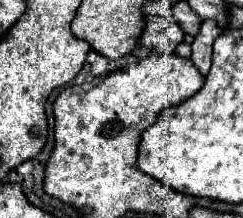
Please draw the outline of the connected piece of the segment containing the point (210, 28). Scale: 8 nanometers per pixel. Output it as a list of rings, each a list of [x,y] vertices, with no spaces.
[[[204,20],[200,30],[198,30],[198,34],[194,36],[190,60],[194,62],[194,66],[202,74],[208,74],[208,70],[210,70],[210,64],[212,64],[212,44],[214,44],[214,40],[218,36],[220,36],[220,28],[216,26],[214,20]]]

